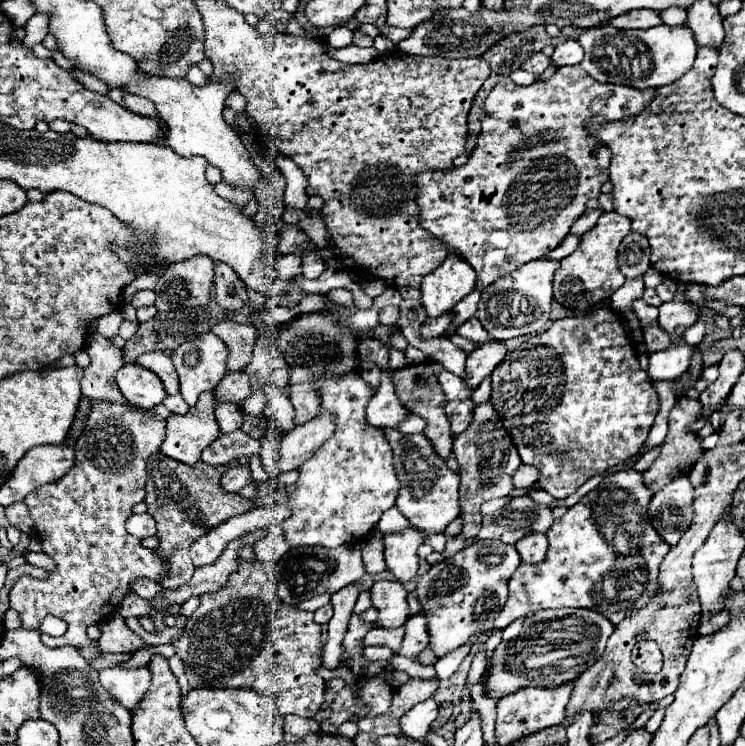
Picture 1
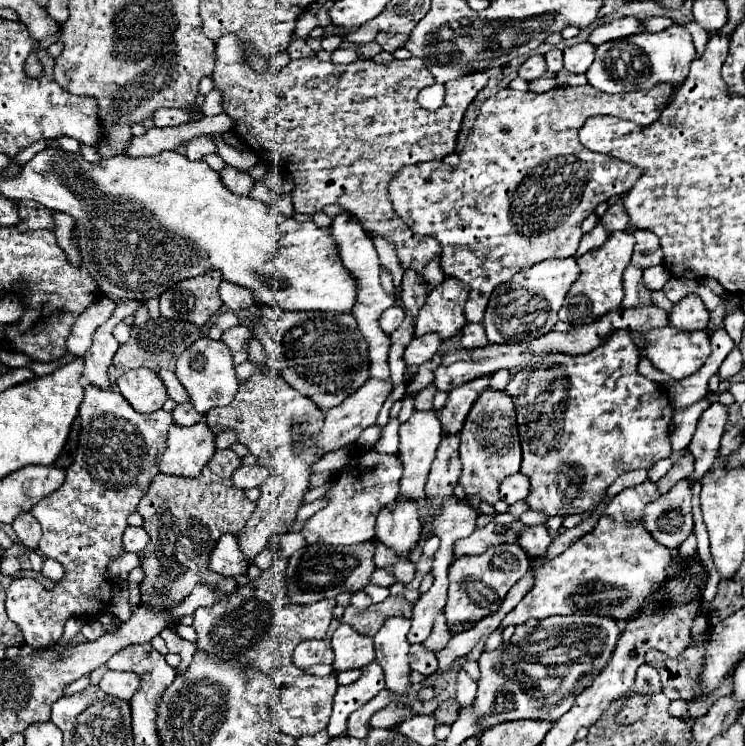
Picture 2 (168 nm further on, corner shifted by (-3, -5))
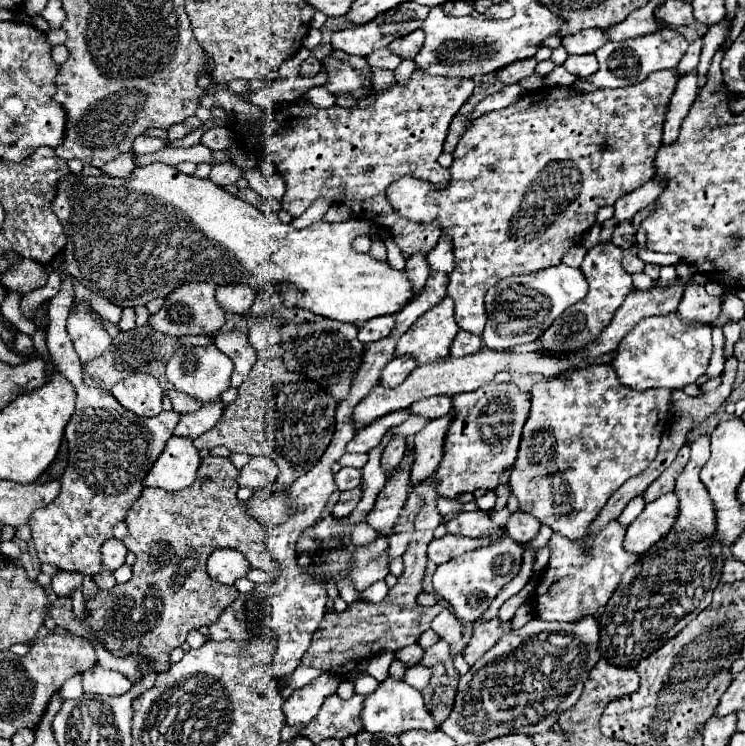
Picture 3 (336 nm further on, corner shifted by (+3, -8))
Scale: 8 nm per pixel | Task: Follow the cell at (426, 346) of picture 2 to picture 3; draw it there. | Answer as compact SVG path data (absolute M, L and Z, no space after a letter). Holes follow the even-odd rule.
M394 358L384 370L382 370L382 376L380 376L380 386L382 388L394 388L398 386L400 382L404 382L412 370L416 368L416 362L412 362L412 358Z

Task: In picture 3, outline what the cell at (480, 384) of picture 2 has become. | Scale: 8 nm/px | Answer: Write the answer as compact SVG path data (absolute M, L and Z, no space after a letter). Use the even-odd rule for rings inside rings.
M446 414L438 420L428 422L416 436L414 436L414 464L410 470L410 484L416 486L428 480L436 466L440 464L440 454L444 452L444 430L448 430L452 414Z

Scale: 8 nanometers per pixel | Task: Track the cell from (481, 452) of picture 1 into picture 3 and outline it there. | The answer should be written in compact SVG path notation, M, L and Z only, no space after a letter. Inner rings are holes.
M488 382L484 386L480 386L478 390L474 392L468 392L468 394L456 394L452 398L452 422L448 426L448 432L446 432L446 438L444 438L444 456L442 456L442 462L436 470L436 490L440 496L458 496L458 494L464 494L464 492L474 492L478 488L482 490L494 490L498 486L498 480L500 480L500 474L504 472L506 466L512 466L514 460L516 460L516 454L518 454L518 444L520 444L520 436L522 436L522 426L524 422L528 420L530 416L530 394L522 392L516 384L512 382Z

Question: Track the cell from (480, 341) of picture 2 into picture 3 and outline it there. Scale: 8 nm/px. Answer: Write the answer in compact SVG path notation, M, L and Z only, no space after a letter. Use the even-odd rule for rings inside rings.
M460 330L452 342L452 348L450 348L450 356L454 358L460 358L460 356L468 356L468 354L476 354L482 346L482 338L480 336L474 336L474 334L468 334L464 330Z

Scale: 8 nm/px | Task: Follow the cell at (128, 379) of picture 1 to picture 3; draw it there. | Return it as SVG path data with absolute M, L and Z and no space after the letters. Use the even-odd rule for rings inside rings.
M130 374L114 384L112 396L138 416L158 416L162 412L162 388L152 374Z

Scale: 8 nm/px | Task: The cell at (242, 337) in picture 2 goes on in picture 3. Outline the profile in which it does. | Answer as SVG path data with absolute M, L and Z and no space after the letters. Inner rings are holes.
M232 330L232 332L220 332L214 338L214 344L218 346L220 352L224 352L232 362L234 362L234 372L232 372L232 386L238 388L248 372L252 370L254 362L256 362L256 352L248 342L246 332L240 330Z

